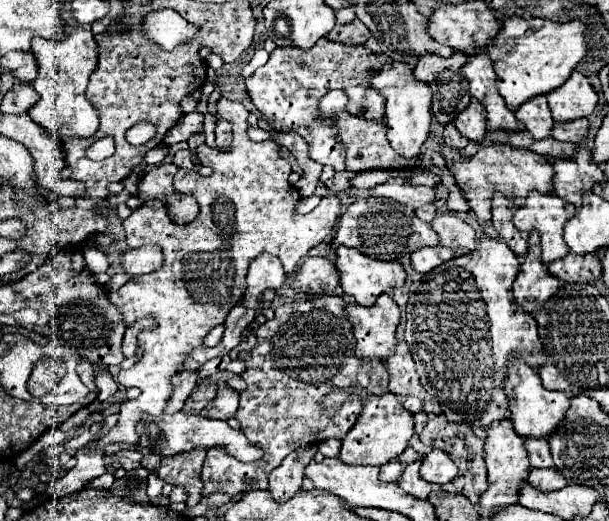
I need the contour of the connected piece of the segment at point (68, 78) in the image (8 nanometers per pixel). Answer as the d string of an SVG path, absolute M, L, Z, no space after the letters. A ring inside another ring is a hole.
M64 25L64 33L66 35L62 41L48 41L40 37L32 39L32 53L36 55L38 63L34 89L40 99L34 107L30 107L28 115L58 141L70 135L92 137L98 129L98 109L86 99L90 75L98 67L98 47L94 43L94 35L92 31L84 31L82 27L68 25Z

